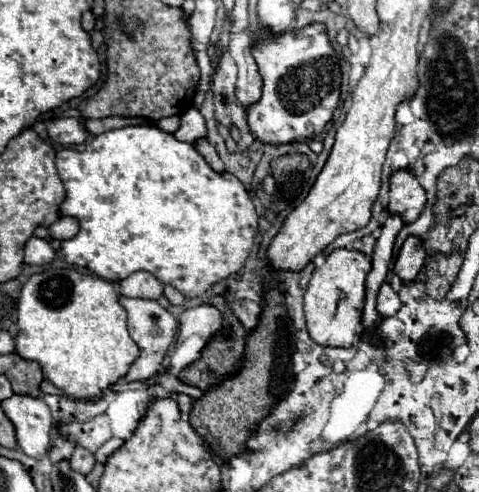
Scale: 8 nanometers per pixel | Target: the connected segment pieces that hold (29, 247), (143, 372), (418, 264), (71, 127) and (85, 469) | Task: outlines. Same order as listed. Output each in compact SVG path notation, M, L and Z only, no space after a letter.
M32 236L26 242L26 248L24 248L24 262L26 264L48 264L54 258L56 258L56 252L48 244L48 240L40 240L40 238Z
M120 298L120 304L126 308L128 312L128 332L132 336L132 340L138 344L140 348L140 356L138 360L134 360L128 368L128 374L124 376L126 382L134 382L134 380L150 380L152 376L156 376L162 368L162 360L168 352L168 348L174 344L176 340L176 332L178 332L178 322L176 318L162 308L158 302L150 302L150 300L142 300L142 298Z
M408 236L394 264L394 272L402 278L402 282L412 282L420 272L424 258L426 258L426 250L422 246L422 240L416 236Z
M58 118L58 120L48 122L46 126L48 126L50 138L64 146L82 144L88 138L88 132L78 118Z
M78 446L78 448L74 450L74 454L70 456L70 464L72 464L72 470L76 470L76 472L80 472L80 474L88 474L88 472L94 468L96 460L94 460L94 454L92 454L90 450Z

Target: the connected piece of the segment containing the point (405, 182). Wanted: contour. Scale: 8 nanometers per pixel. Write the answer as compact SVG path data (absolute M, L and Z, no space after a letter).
M396 170L390 178L390 204L392 214L402 216L406 224L414 222L426 204L426 190L418 184L414 174L406 170Z

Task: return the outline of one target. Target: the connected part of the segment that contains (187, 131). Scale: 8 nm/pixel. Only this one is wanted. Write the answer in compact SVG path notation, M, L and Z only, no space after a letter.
M192 108L192 112L186 112L182 116L182 126L178 132L174 132L174 138L180 142L194 142L206 134L206 122L202 114Z

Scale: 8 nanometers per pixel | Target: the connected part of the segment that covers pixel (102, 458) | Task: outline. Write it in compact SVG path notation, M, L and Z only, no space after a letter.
M114 437L105 442L95 453L96 460L100 463L105 463L107 461L107 458L113 453L113 451L115 451L115 447L117 450L120 448L120 446L122 446L123 443L124 440Z

